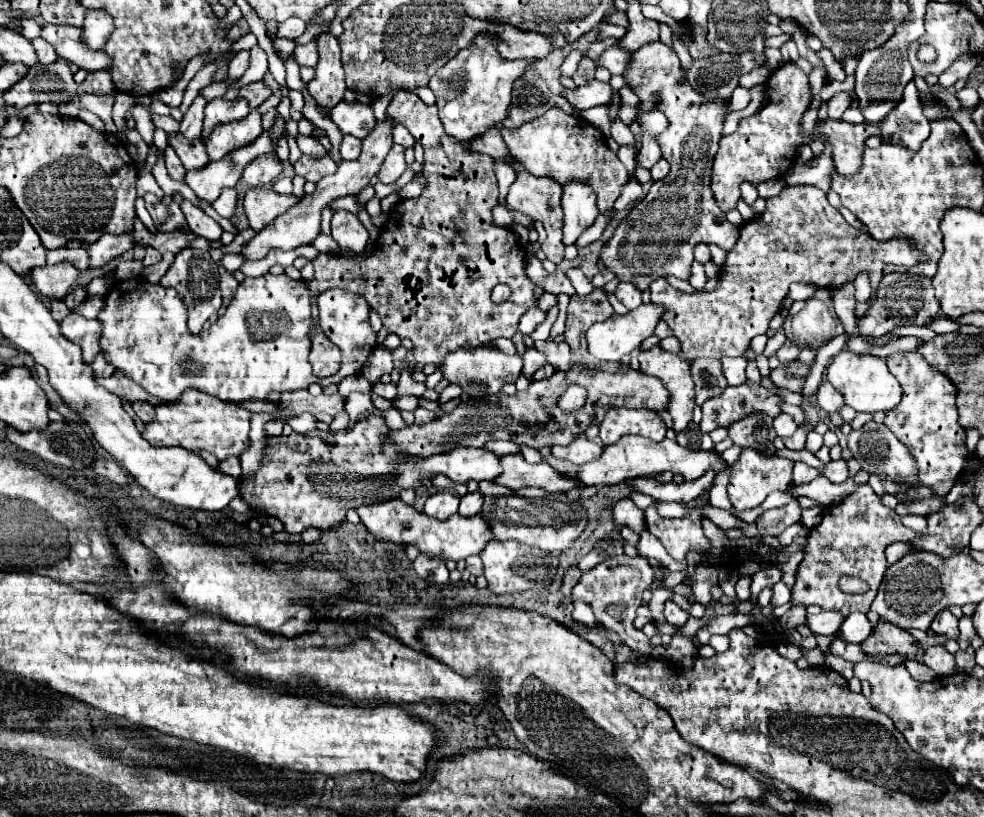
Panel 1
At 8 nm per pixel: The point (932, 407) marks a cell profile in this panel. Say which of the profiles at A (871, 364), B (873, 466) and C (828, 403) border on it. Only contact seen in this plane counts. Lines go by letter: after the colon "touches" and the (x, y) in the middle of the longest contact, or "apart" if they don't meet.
A: touches (898, 382)
B: touches (907, 447)
C: apart

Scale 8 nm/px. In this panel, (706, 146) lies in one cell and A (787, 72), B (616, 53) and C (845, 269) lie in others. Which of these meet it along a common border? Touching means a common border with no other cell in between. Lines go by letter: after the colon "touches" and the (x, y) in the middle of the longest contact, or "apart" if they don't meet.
A: touches (711, 176)
B: touches (630, 64)
C: touches (737, 239)

